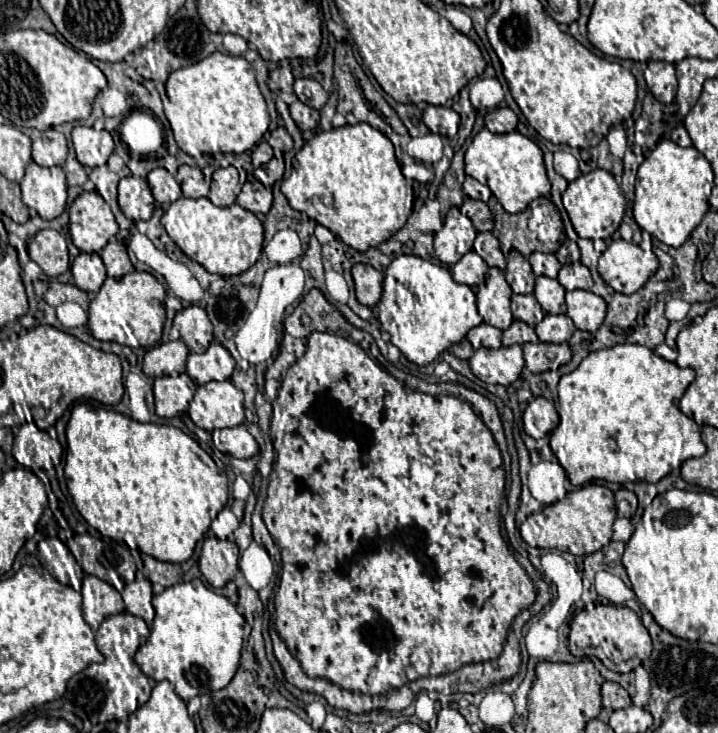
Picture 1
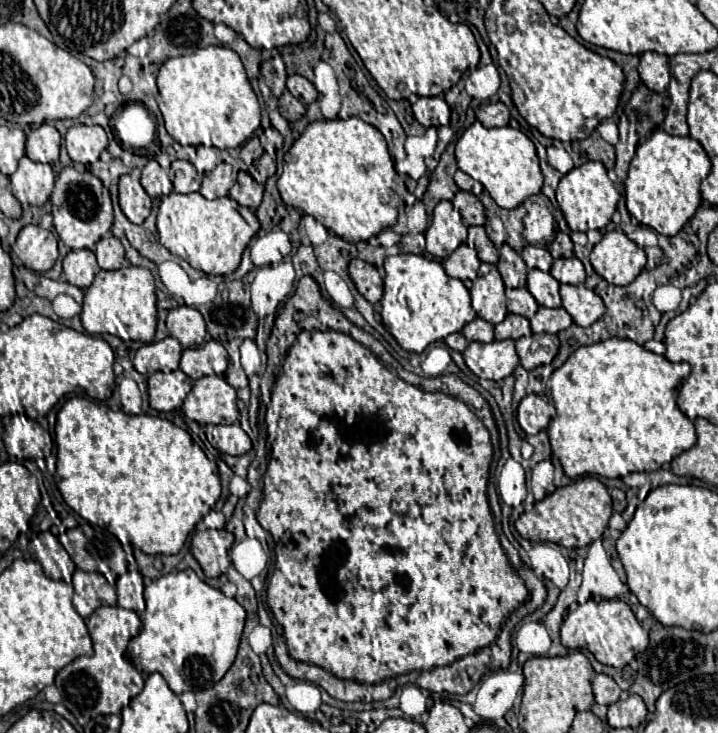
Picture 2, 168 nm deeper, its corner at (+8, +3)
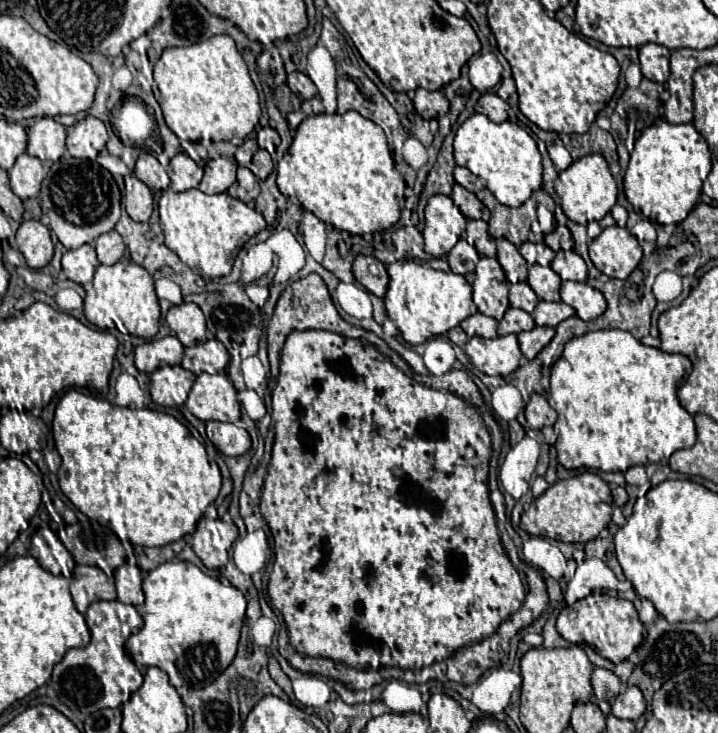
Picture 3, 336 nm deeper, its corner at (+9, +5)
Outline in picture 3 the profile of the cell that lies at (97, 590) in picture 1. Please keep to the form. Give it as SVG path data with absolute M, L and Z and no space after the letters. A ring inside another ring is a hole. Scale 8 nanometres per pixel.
M75 566L71 574L71 596L81 614L95 600L115 600L115 584L97 566Z

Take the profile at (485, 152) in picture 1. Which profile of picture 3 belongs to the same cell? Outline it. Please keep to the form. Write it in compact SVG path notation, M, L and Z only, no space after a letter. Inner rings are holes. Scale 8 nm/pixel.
M483 114L469 116L455 132L455 162L485 180L491 194L505 206L521 206L541 188L541 154L535 140L513 122L491 122Z

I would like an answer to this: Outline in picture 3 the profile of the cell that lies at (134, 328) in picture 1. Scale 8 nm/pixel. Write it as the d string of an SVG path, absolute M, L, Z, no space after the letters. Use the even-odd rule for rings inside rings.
M117 262L113 266L97 266L91 288L85 296L85 316L97 328L117 329L139 338L153 338L159 330L159 300L153 288L153 276L135 262ZM95 306L101 306L97 310Z

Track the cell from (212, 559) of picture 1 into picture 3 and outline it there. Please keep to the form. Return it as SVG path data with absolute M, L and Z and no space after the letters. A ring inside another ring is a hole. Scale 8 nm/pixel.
M201 518L193 534L193 550L207 568L221 568L227 564L227 552L239 536L237 526L223 522L221 518Z

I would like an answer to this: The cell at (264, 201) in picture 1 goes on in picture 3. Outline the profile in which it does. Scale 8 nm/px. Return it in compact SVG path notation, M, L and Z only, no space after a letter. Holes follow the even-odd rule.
M241 166L241 168L237 170L237 182L239 182L239 186L247 192L247 196L249 196L249 198L253 198L253 200L255 200L255 198L259 196L259 192L261 192L261 190L259 190L257 176L255 176L249 168L243 168L243 166Z

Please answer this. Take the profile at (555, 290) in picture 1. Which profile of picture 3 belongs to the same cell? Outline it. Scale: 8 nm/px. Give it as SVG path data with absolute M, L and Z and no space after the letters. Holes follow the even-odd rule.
M531 264L529 266L529 278L527 278L529 286L535 290L535 294L541 300L547 302L557 302L559 298L559 288L561 288L561 278L559 274L555 274L549 266L539 266L539 264Z

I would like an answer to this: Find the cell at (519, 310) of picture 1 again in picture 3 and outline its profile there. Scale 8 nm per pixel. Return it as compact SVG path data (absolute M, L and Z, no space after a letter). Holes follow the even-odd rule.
M519 282L519 284L513 284L509 288L509 304L513 308L521 308L521 310L531 314L535 310L537 302L539 302L539 298L537 298L537 294L531 290L531 286L527 282Z

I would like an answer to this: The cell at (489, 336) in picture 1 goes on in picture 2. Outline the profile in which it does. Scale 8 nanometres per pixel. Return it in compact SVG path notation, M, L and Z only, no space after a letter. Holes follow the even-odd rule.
M474 318L462 328L462 334L468 342L492 342L494 340L494 326L482 318Z

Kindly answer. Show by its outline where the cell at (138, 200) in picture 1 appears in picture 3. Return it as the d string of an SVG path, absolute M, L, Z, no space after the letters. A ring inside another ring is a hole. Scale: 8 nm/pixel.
M135 174L125 178L125 210L135 222L147 222L153 212L153 194Z

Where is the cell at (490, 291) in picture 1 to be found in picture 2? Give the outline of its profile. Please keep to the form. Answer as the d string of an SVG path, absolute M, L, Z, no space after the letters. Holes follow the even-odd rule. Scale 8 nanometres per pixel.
M484 262L478 268L478 278L470 288L470 296L478 318L490 324L500 324L506 318L508 310L504 298L504 282L494 264Z

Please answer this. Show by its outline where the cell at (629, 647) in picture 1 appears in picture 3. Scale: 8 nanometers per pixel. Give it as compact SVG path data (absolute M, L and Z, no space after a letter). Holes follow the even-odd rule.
M591 592L587 598L577 600L573 606L565 606L557 616L557 632L573 642L573 644L587 644L593 646L601 656L619 664L629 658L629 654L641 644L643 640L643 624L637 616L633 602L609 596L605 592Z

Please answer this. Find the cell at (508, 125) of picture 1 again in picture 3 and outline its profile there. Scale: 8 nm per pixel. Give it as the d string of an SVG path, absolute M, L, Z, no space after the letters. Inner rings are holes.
M485 92L485 94L479 98L475 110L477 110L479 114L485 114L485 116L487 116L489 120L493 120L493 122L505 122L505 120L507 120L509 104L507 104L505 100L501 100L495 92Z

